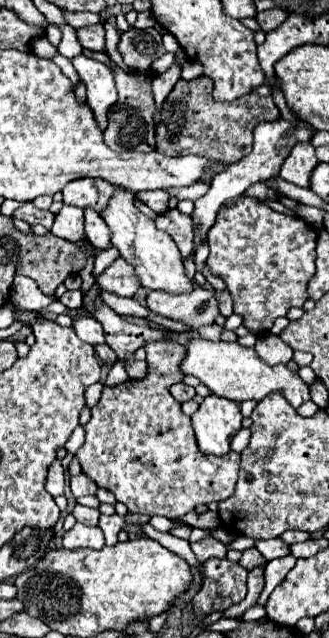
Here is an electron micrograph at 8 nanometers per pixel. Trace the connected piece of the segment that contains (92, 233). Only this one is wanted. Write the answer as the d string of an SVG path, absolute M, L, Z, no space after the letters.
M86 207L84 217L86 217L86 239L98 249L108 249L110 247L110 231L108 231L106 223L100 219L100 215L92 207Z

